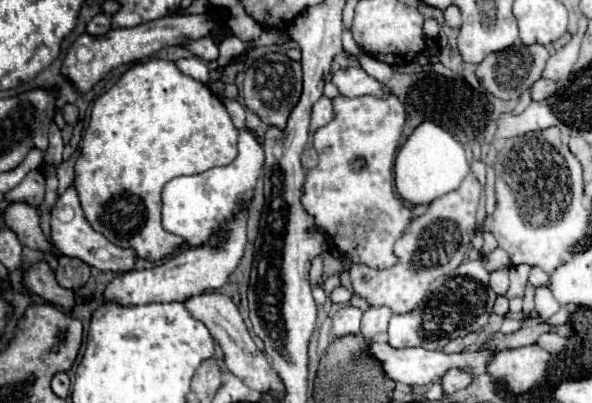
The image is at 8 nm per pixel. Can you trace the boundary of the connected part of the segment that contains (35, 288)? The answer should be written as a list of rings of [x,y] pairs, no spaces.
[[[36,262],[32,264],[24,274],[22,274],[22,284],[26,286],[26,290],[30,294],[36,294],[40,298],[44,298],[46,302],[54,304],[54,306],[62,306],[66,310],[70,310],[76,304],[76,296],[72,290],[62,288],[56,278],[54,278],[54,270],[50,268],[48,262]]]

